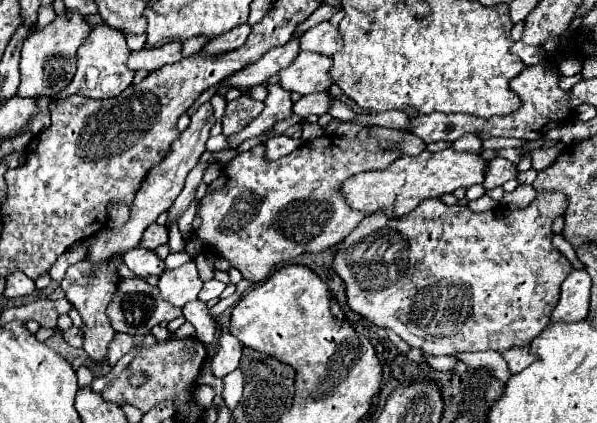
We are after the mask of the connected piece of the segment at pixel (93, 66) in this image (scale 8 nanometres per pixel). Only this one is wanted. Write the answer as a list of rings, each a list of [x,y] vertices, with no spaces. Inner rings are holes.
[[[96,25],[92,27],[92,33],[88,35],[88,42],[82,44],[76,53],[77,70],[72,83],[54,95],[54,99],[64,99],[68,95],[84,95],[92,99],[110,99],[120,95],[134,79],[134,71],[126,67],[126,61],[130,57],[130,49],[126,45],[126,39],[120,31],[110,29],[108,25]]]

